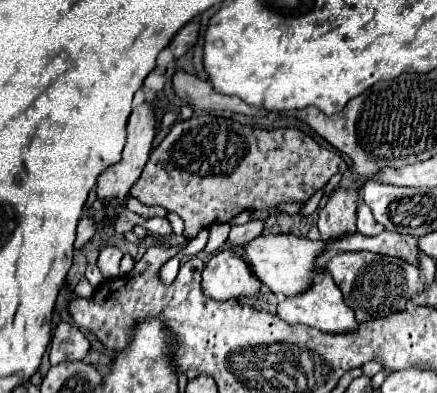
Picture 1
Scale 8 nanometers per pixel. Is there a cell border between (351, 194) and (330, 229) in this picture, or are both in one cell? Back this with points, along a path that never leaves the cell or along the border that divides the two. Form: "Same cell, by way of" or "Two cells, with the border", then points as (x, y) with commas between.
Same cell, by way of (348, 213), (338, 229)

